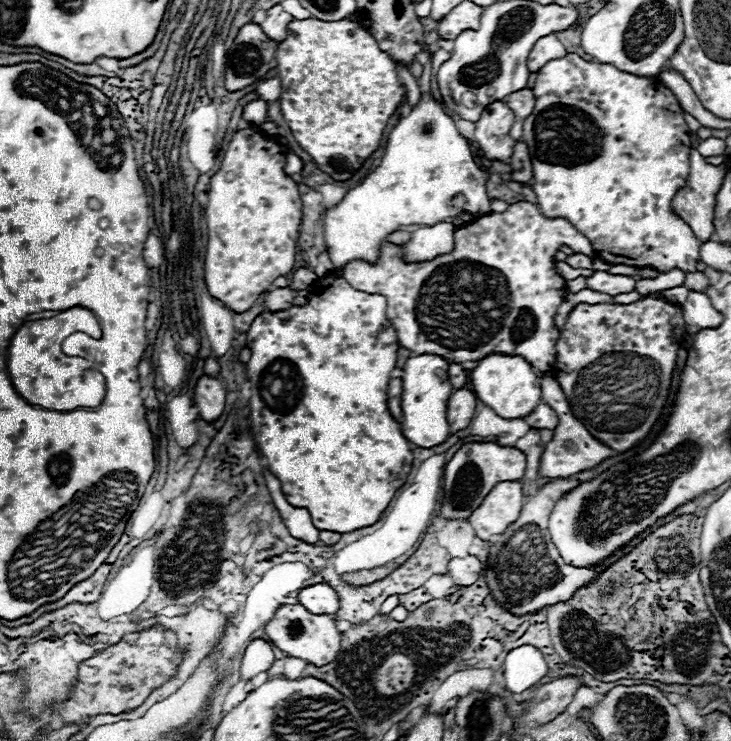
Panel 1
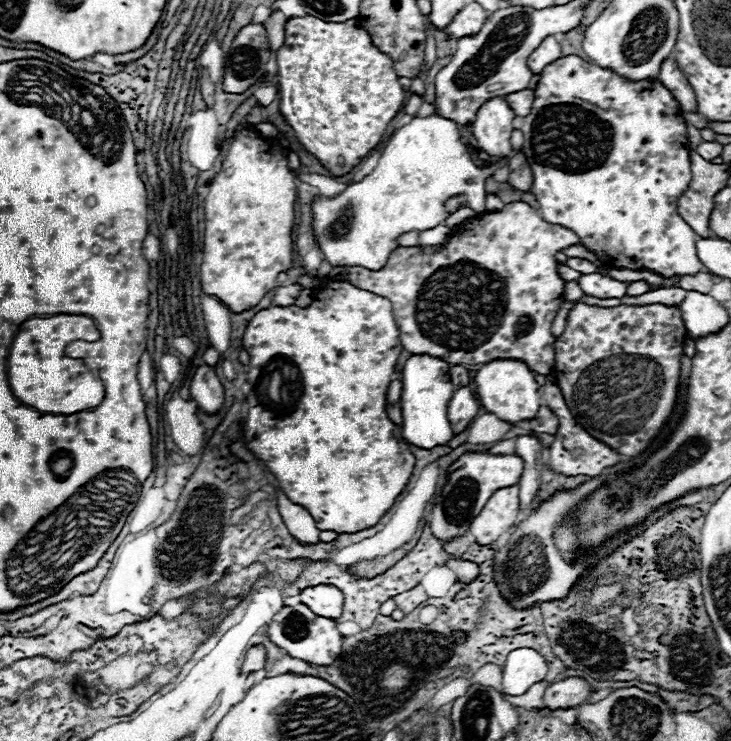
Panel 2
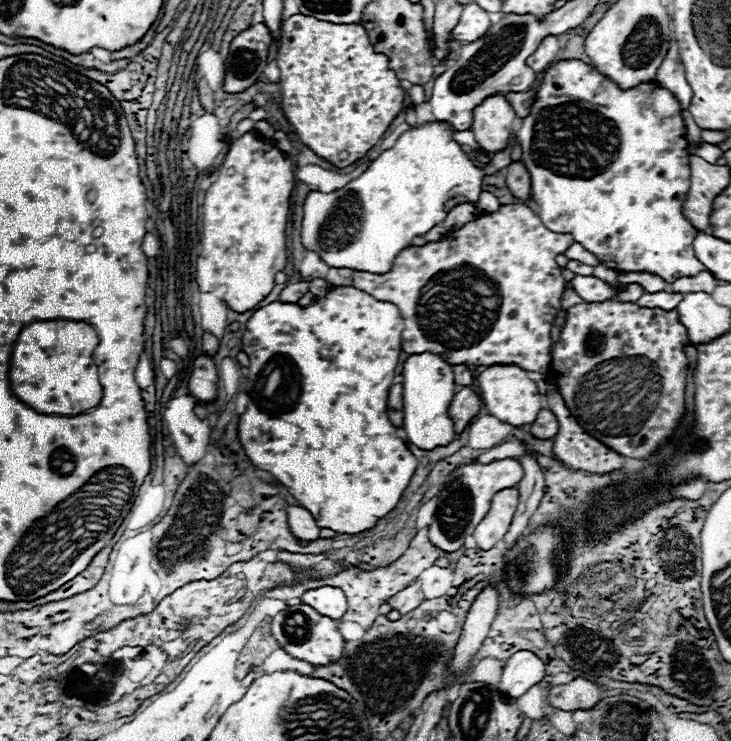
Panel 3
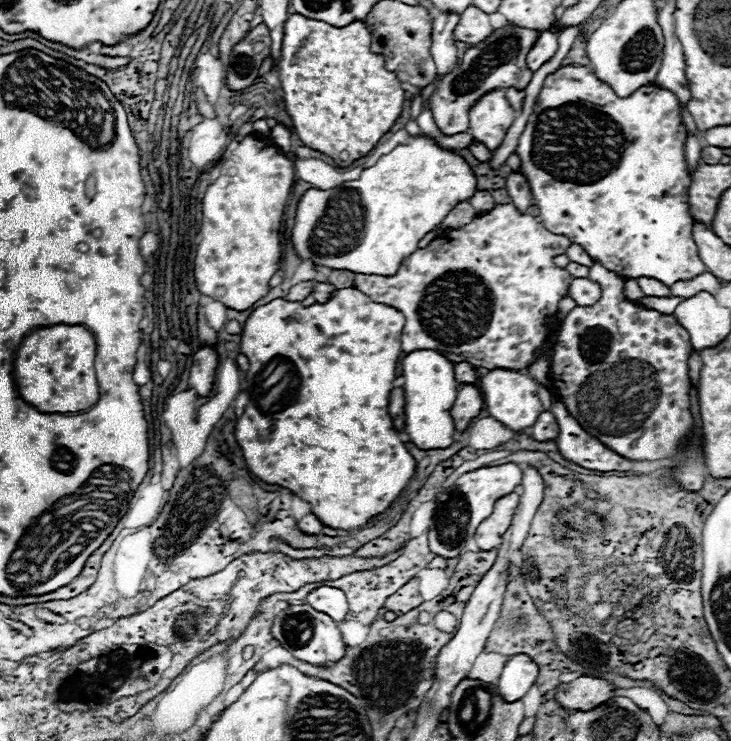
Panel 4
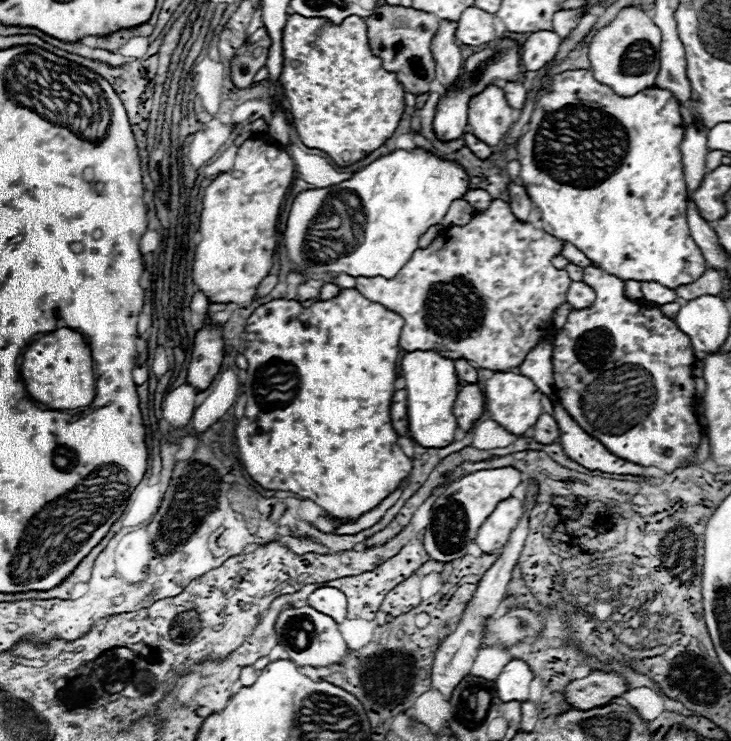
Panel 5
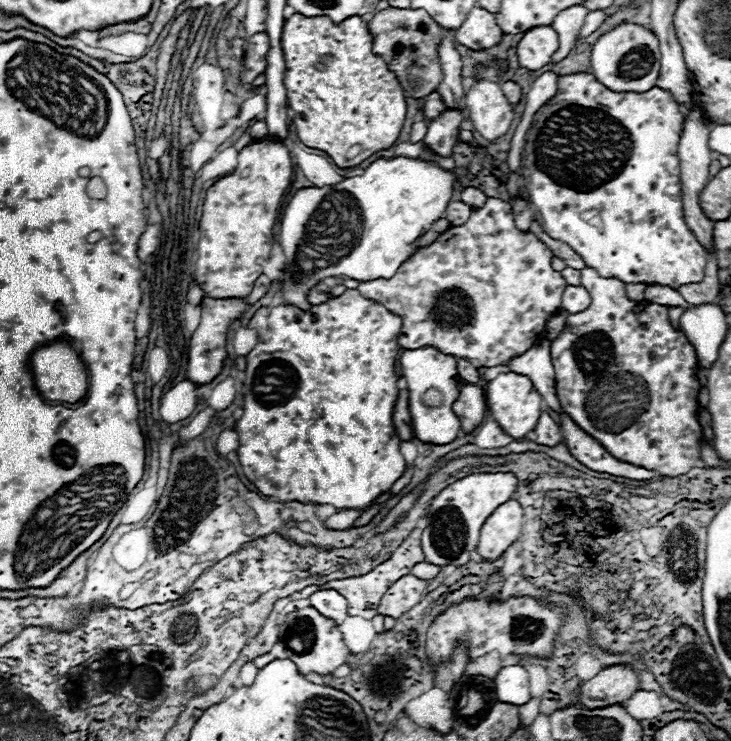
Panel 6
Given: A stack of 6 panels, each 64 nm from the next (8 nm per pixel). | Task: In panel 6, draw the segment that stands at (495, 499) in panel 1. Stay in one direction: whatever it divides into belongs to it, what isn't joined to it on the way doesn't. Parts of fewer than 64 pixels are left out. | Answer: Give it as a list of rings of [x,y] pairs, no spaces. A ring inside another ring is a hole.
[[[516,500],[504,502],[484,522],[478,538],[478,554],[488,562],[500,558],[508,550],[508,546],[512,546],[522,536],[522,524],[522,506]]]

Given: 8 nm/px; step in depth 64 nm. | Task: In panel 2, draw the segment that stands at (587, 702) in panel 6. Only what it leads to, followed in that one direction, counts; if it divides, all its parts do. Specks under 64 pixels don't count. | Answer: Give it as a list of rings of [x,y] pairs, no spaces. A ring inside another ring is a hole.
[[[566,678],[546,688],[542,696],[544,706],[546,706],[544,710],[556,712],[556,710],[566,710],[566,708],[576,708],[586,698],[590,698],[594,692],[596,690],[582,678]]]

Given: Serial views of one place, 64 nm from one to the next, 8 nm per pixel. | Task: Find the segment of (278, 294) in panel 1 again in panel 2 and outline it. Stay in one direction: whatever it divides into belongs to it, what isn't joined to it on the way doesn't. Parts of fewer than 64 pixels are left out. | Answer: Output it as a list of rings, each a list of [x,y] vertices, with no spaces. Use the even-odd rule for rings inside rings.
[[[290,284],[290,286],[282,286],[276,290],[276,296],[272,300],[272,304],[276,306],[290,306],[296,302],[298,294],[302,292],[302,286],[300,284]]]

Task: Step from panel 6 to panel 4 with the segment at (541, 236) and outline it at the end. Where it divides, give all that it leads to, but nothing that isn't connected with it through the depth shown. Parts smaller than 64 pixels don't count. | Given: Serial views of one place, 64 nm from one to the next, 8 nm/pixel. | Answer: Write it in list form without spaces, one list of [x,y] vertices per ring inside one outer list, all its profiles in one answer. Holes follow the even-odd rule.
[[[570,244],[564,254],[566,254],[572,262],[576,262],[576,264],[584,264],[584,266],[588,266],[588,268],[594,264],[594,260],[592,260],[578,244]]]

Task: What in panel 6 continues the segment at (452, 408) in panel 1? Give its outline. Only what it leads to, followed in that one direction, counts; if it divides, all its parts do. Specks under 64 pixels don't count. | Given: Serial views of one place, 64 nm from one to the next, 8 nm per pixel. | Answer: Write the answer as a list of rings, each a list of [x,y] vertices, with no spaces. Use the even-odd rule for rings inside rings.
[[[466,384],[460,390],[458,400],[454,402],[454,414],[462,424],[462,432],[470,434],[476,426],[482,424],[486,414],[486,396],[478,384]]]

